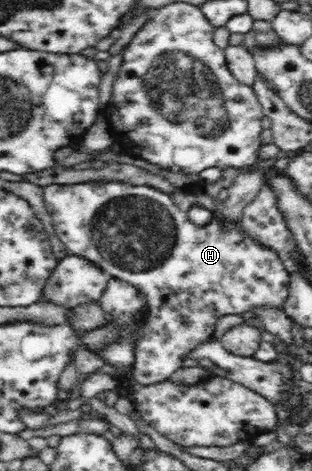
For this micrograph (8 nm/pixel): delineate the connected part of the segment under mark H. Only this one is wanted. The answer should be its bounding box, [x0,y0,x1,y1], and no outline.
[42,179,290,384]

